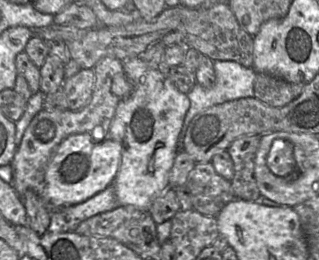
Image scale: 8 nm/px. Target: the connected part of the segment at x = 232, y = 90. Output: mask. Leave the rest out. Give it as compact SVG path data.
M214 61L216 81L211 88L204 88L196 83L187 95L190 107L186 113L183 127L178 137L177 151L183 150L186 130L198 113L225 102L254 97L254 84L257 73L233 61Z

